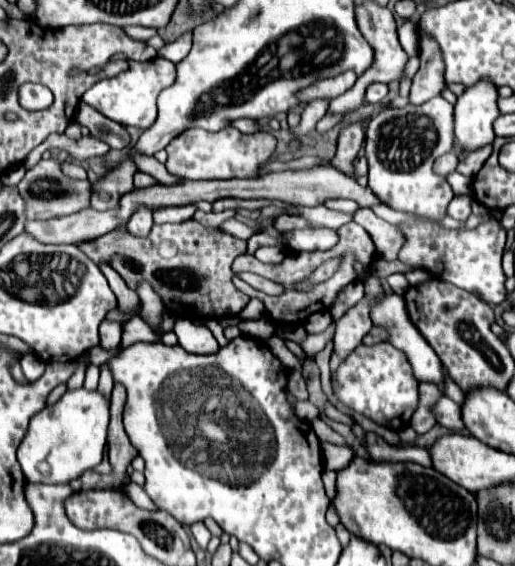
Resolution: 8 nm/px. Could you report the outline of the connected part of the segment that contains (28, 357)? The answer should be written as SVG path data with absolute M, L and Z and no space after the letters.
M25 354L21 360L21 366L23 366L23 374L29 382L39 380L45 372L45 362L41 362L35 354Z

